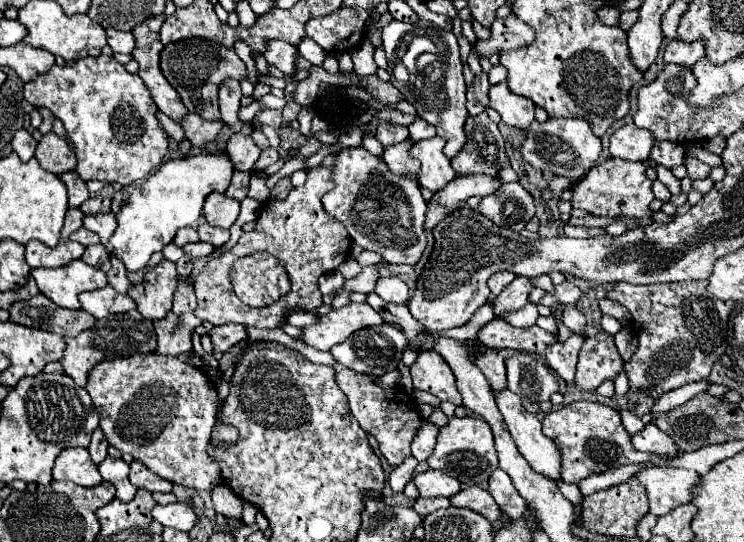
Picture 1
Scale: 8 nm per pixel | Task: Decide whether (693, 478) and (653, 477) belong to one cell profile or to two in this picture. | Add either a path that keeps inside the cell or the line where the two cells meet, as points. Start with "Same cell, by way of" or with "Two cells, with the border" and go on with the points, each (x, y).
Same cell, by way of (673, 479)

